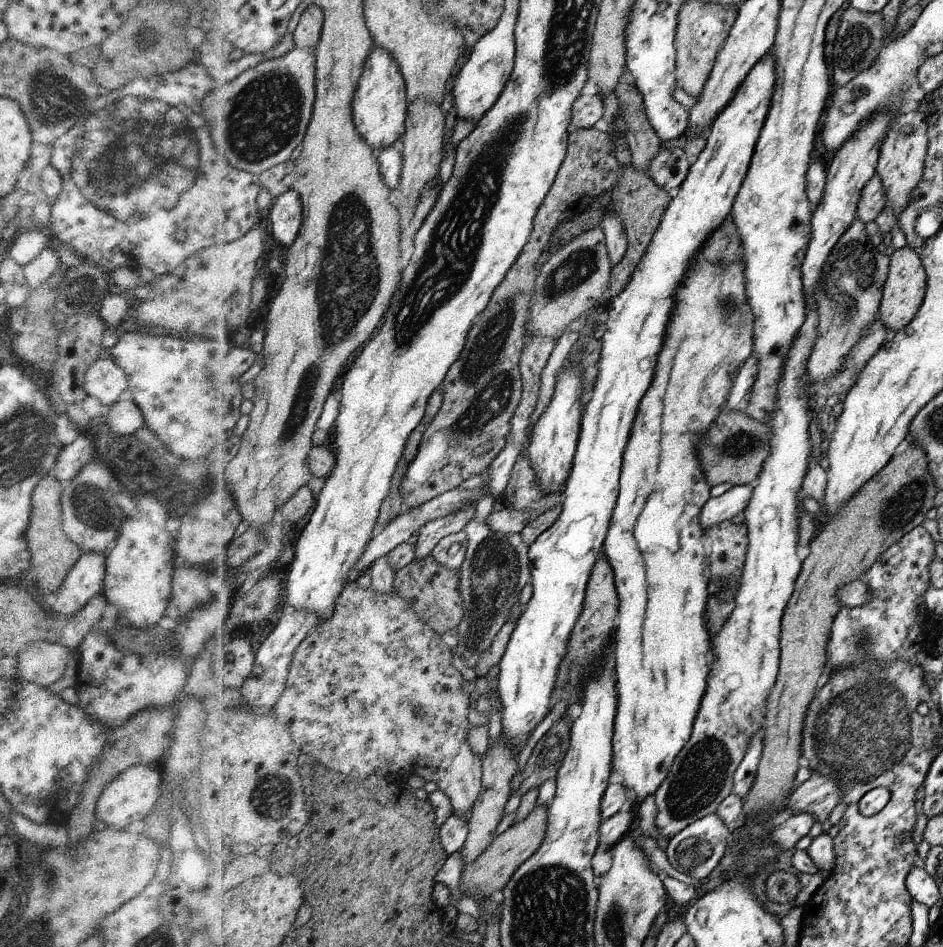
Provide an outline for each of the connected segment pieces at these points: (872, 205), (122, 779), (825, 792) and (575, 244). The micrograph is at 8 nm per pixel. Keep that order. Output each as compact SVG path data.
M876 172L872 174L872 178L864 184L864 189L860 190L860 200L856 206L856 219L865 225L868 222L876 222L876 218L886 206L886 194L884 194L884 186L882 179Z
M136 764L124 769L105 789L96 802L95 815L108 827L125 829L132 822L146 820L162 791L162 769L159 764Z
M812 773L787 798L787 810L791 815L810 814L822 823L829 818L832 809L842 802L842 796L844 793L830 778Z
M600 225L562 245L539 270L532 297L532 314L526 324L526 341L530 336L548 336L557 341L571 322L607 297L611 268Z

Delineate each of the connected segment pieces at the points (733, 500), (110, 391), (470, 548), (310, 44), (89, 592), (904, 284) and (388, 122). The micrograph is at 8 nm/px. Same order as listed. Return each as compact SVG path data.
M733 485L724 494L710 498L700 513L700 526L712 528L724 520L731 520L746 508L752 491L752 486Z
M104 354L88 369L84 390L88 396L98 398L104 406L114 406L127 395L128 377L124 370Z
M482 496L474 505L472 518L464 527L467 534L464 566L461 568L462 584L460 592L464 596L464 620L458 628L458 644L452 648L454 656L462 656L468 668L474 668L480 661L481 654L490 649L500 628L508 622L514 604L520 603L520 593L527 591L531 582L531 557L528 556L529 546L524 544L522 536L518 534L500 534L492 532L486 524L488 514L494 510L495 498Z
M310 5L302 14L295 31L297 48L315 50L322 40L326 13L320 5Z
M88 552L80 557L56 593L57 600L51 606L56 614L71 618L100 594L106 574L107 555L105 552Z
M908 245L896 249L890 256L890 269L887 274L886 287L883 289L878 320L892 332L902 330L911 324L916 313L922 308L926 292L927 269L923 265L922 256Z
M375 47L355 98L355 120L358 130L378 152L396 146L396 142L405 138L408 128L411 105L408 104L408 84L402 69L392 56L389 50Z

